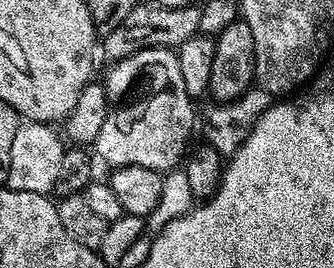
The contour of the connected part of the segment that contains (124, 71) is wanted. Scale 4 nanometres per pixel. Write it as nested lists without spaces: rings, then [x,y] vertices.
[[[145,48],[123,60],[113,61],[106,72],[104,84],[107,89],[113,88],[142,88],[127,104],[119,108],[111,107],[104,118],[104,126],[100,126],[100,134],[94,140],[93,151],[104,163],[110,164],[111,169],[124,166],[148,166],[163,174],[177,169],[187,155],[186,143],[190,140],[190,131],[194,128],[195,101],[184,90],[184,77],[180,74],[180,62],[177,51],[169,48]]]

